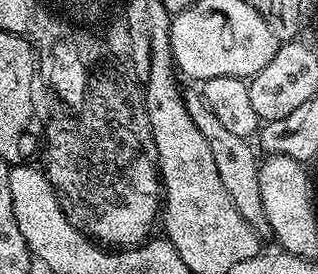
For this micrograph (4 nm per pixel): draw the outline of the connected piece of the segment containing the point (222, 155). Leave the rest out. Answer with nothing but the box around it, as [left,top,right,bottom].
[185,95,265,226]

